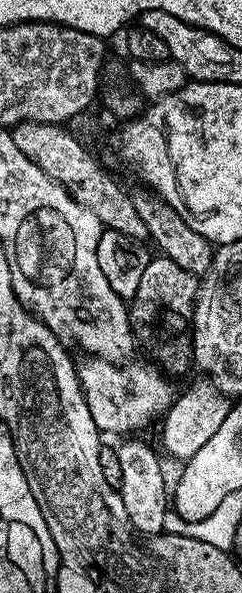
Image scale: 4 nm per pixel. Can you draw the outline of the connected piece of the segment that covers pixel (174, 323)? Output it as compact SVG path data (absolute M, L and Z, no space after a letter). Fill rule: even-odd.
M155 255L145 267L145 272L141 274L137 295L130 298L131 331L135 334L135 340L156 357L154 360L168 374L179 373L189 365L189 345L184 337L189 329L189 318L195 309L197 290L199 281L196 274L177 267L173 259Z

